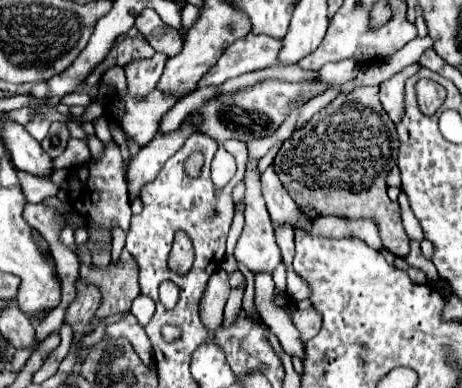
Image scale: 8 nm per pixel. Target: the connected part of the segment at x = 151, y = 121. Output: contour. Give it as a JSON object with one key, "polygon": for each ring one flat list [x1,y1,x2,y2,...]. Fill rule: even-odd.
{"polygon":[[121,68,117,70,107,70,103,74,103,82,115,86,115,78,117,78,117,92,119,96,125,100,125,114,121,116,119,124,123,128,123,132,139,146,145,148,145,144,149,144,149,140,153,140,153,136,157,134,157,124,159,118,177,102,173,96,165,96,159,90,149,92,149,96,143,98,133,98,127,94,125,86,127,82,123,80,125,72]]}

